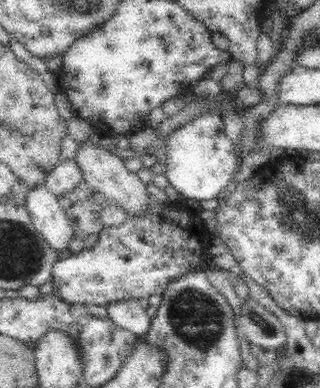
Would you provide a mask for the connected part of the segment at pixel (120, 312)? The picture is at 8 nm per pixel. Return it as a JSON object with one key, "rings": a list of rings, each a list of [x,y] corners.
{"rings":[[[139,299],[121,300],[106,307],[107,318],[119,328],[144,337],[151,330],[151,316],[139,305]]]}

